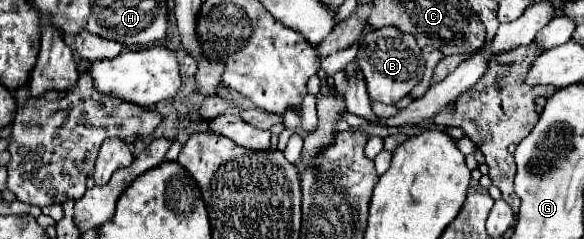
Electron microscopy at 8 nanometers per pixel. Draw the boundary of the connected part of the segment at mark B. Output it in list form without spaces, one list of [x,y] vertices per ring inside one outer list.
[[[390,26],[362,36],[362,44],[360,44],[356,62],[364,74],[370,98],[374,102],[382,102],[382,104],[396,104],[422,80],[422,74],[424,74],[422,50],[418,48],[414,36],[402,34]]]

